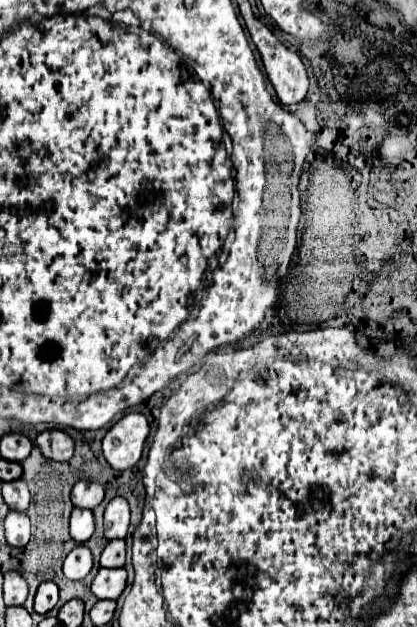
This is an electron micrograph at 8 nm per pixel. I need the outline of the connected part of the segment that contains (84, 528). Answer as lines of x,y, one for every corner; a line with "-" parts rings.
74,508
70,516
70,534
76,542
86,542
94,532
94,514
92,510

